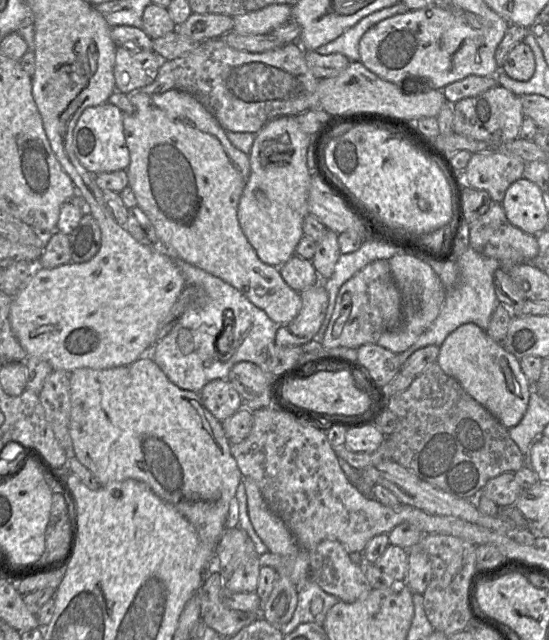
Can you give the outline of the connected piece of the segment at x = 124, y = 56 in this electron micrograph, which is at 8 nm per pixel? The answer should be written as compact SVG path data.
M118 46L115 54L115 89L130 95L151 84L162 60L151 51L131 50Z

